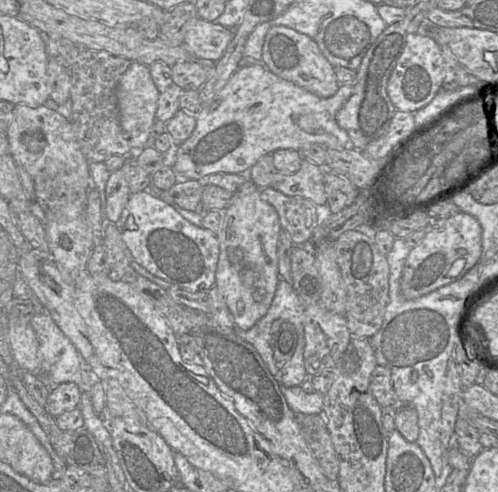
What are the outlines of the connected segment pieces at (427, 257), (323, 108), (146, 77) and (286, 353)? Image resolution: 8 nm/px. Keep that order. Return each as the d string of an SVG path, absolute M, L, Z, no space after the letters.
M458 212L432 229L428 229L421 243L412 248L406 259L401 276L401 294L413 300L464 276L480 259L482 229L476 218Z
M261 62L259 63L247 63L241 65L238 70L231 76L227 84L213 97L208 105L203 105L200 111L195 114L197 119L197 125L191 136L178 145L175 164L173 166L177 181L180 179L187 180L200 180L203 177L215 174L215 173L231 173L231 174L246 174L248 177L248 171L255 165L258 160L267 155L272 154L274 151L279 149L290 149L296 151L303 151L306 147L312 144L319 144L325 148L332 148L336 150L344 150L347 148L355 149L351 146L351 140L345 130L343 130L336 122L336 114L343 104L349 99L353 91L353 85L340 85L337 92L329 97L322 98L310 91L302 88L301 86L285 80L280 76L274 74L267 67L265 67Z
M132 61L117 84L119 120L123 136L132 150L141 150L147 145L152 126L156 121L156 110L160 92L157 89L149 67Z
M277 319L272 323L270 345L275 364L279 370L293 356L298 339L298 331L292 323L282 319Z

